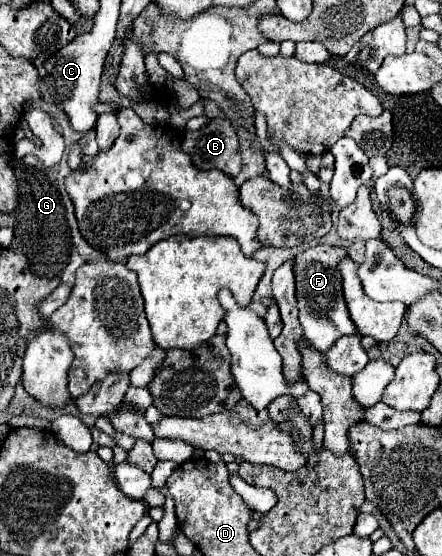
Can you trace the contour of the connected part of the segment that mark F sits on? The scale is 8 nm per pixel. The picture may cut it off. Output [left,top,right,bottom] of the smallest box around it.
[294,244,356,352]

